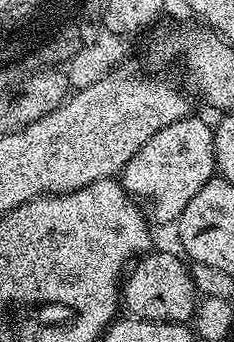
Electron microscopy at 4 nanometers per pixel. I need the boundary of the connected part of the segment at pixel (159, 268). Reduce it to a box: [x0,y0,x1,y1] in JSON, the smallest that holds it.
[120,249,200,324]

